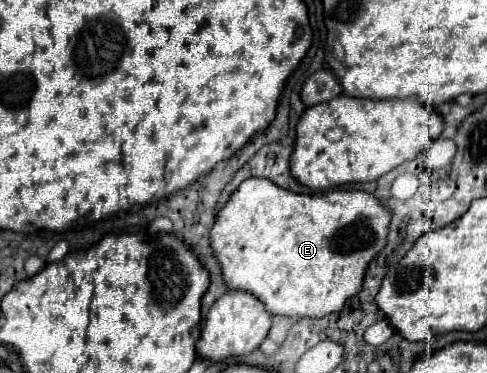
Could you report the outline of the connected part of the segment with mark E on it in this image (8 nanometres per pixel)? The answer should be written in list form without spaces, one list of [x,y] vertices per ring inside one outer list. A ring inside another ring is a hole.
[[[253,177],[243,181],[227,205],[217,213],[211,229],[211,247],[221,263],[223,279],[229,289],[249,291],[263,301],[271,315],[325,317],[339,311],[349,297],[361,291],[361,281],[371,259],[387,245],[391,211],[367,191],[329,191],[329,193],[293,193]]]

